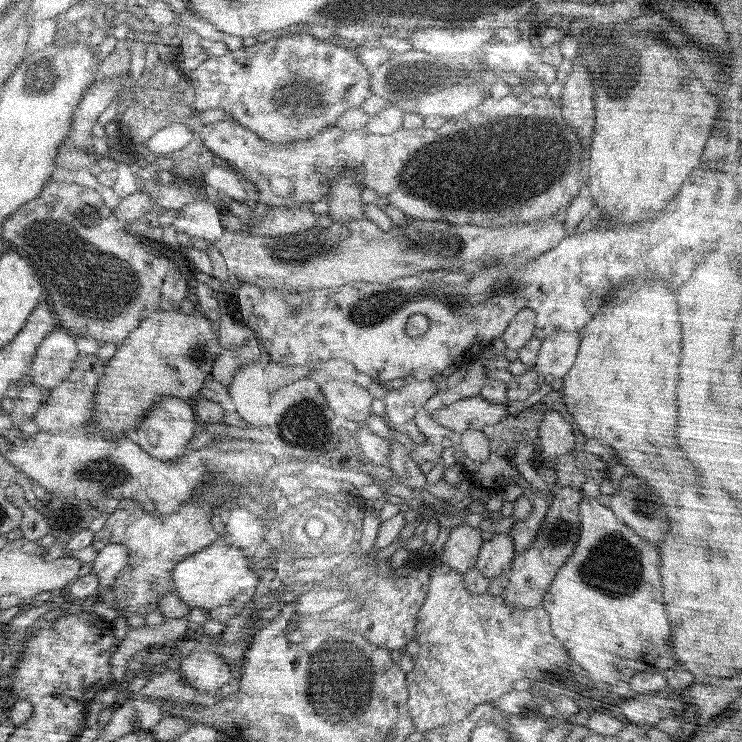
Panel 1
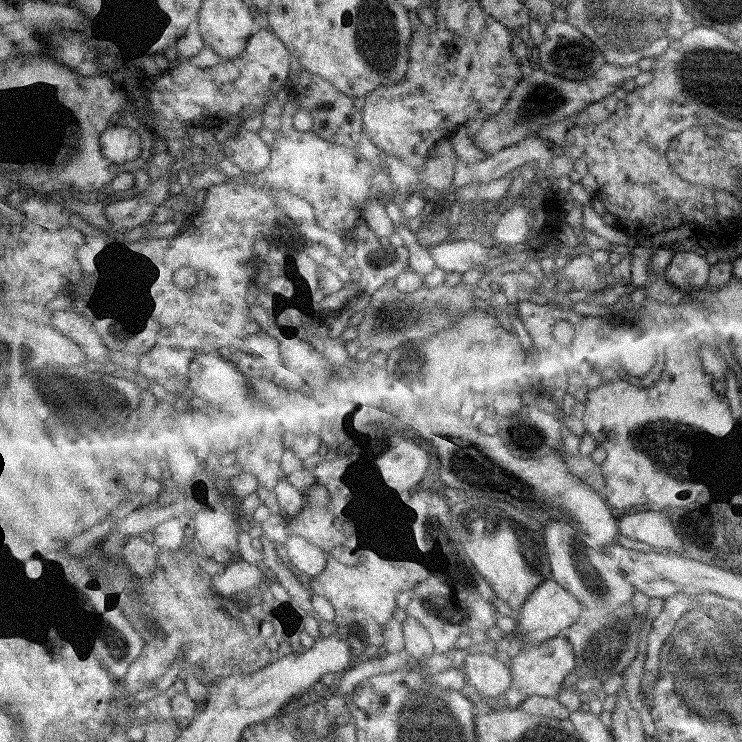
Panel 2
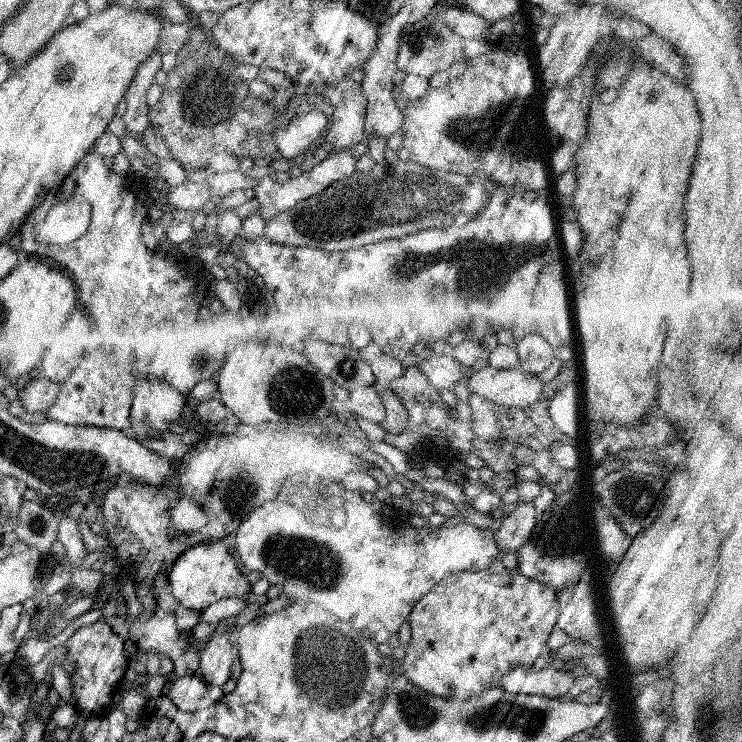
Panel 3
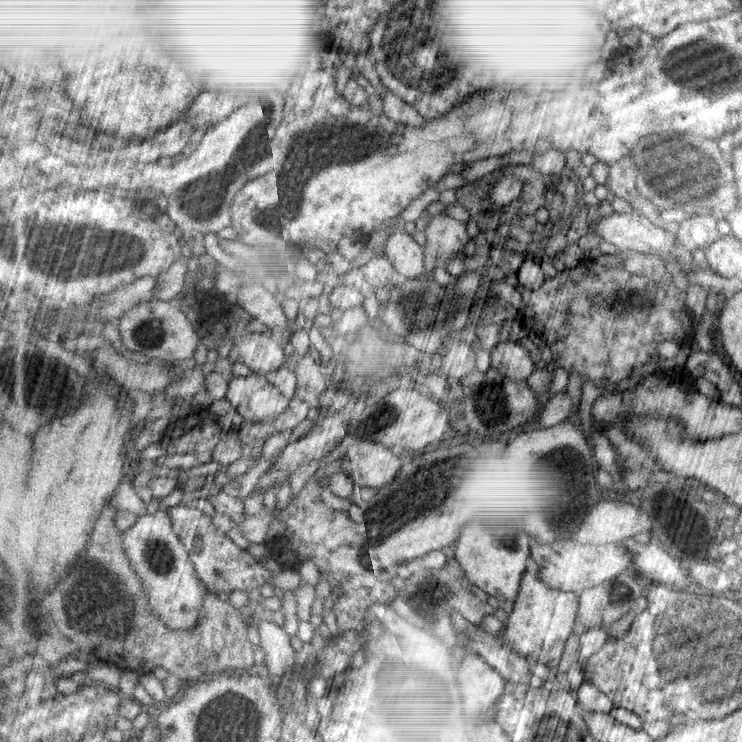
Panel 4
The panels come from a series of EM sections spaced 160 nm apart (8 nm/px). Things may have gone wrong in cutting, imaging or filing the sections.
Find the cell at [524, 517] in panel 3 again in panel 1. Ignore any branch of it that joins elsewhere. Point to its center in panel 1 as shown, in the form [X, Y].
[494, 555]

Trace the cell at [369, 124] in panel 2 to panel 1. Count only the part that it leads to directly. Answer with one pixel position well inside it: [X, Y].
[280, 90]

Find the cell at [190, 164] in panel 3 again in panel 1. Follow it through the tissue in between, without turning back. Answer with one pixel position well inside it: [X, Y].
[153, 107]

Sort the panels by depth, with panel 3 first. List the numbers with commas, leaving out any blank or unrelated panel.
3, 1, 4, 2

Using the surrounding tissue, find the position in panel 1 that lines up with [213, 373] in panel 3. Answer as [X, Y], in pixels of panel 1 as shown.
[210, 366]

